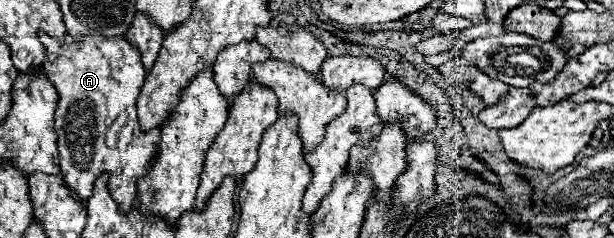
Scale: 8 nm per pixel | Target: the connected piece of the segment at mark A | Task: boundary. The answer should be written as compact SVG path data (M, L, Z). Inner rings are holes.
M40 33L40 43L46 47L42 67L58 93L54 129L58 133L60 169L66 185L72 187L80 199L88 199L96 177L108 171L110 195L116 197L120 209L130 209L138 197L136 181L148 173L160 145L160 127L144 131L136 113L136 97L146 77L146 69L140 65L140 51L136 45L128 45L126 35L88 35L68 43ZM120 113L128 113L128 121L120 131L120 145L110 149L106 145L106 131Z

